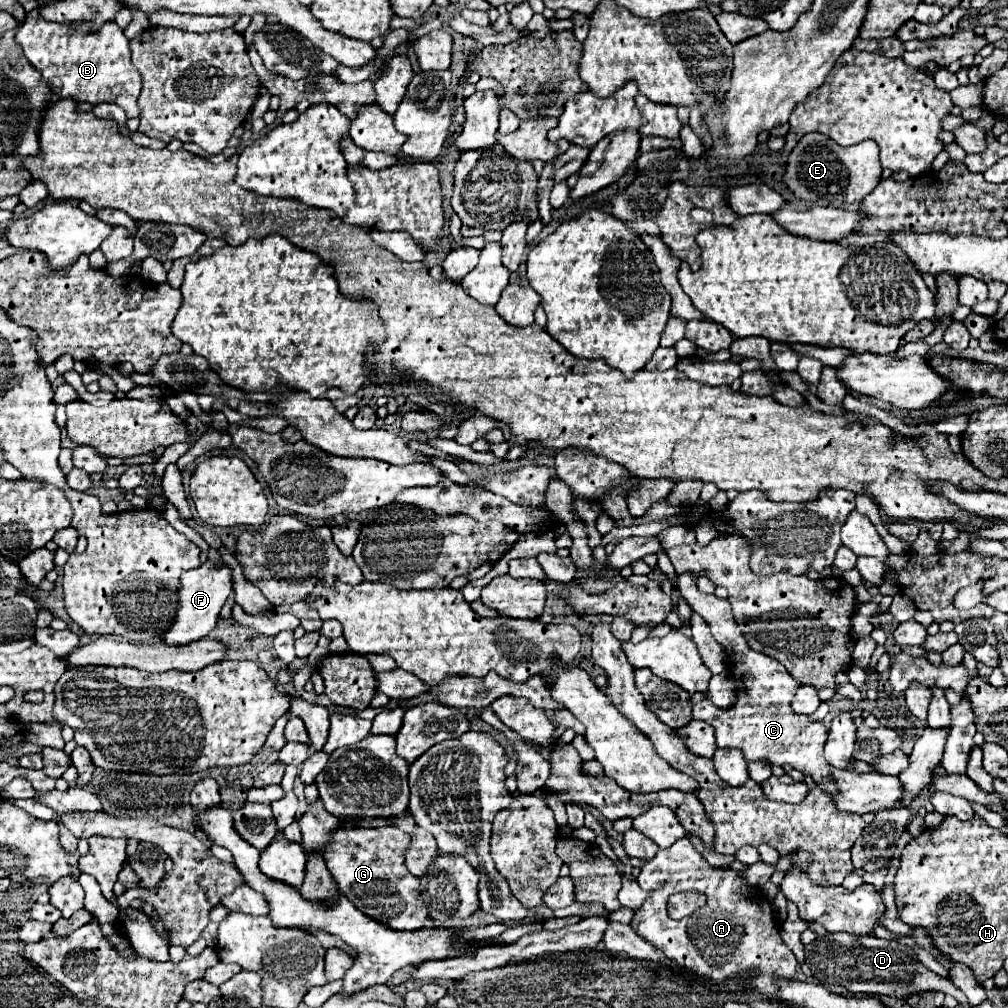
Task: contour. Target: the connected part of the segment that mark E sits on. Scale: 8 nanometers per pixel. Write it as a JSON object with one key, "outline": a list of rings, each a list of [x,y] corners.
{"outline":[[[813,132],[803,136],[791,150],[783,166],[783,182],[787,188],[805,202],[821,202],[841,208],[845,202],[863,200],[871,194],[881,180],[879,146],[873,140],[863,140],[855,146],[839,146],[829,136]]]}

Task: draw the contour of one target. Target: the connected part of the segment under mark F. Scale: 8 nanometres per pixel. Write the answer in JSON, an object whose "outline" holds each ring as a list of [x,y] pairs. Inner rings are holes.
{"outline":[[[207,560],[205,564],[183,572],[181,588],[179,588],[179,610],[175,614],[173,626],[163,636],[163,642],[169,646],[183,646],[199,638],[205,638],[215,628],[219,612],[231,592],[233,592],[233,576],[227,564],[217,566],[217,564],[211,564],[211,560]]]}

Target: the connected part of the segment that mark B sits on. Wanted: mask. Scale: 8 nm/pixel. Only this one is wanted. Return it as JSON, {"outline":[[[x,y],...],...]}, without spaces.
{"outline":[[[37,10],[27,12],[23,26],[17,30],[15,40],[21,44],[27,60],[41,72],[47,84],[57,78],[57,96],[75,98],[77,102],[115,102],[127,114],[127,118],[139,116],[137,98],[141,90],[141,74],[131,64],[129,40],[115,22],[105,22],[97,32],[89,30],[89,24],[55,24],[41,18]]]}

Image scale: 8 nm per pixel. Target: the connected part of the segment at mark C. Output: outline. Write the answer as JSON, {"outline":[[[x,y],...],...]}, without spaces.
{"outline":[[[683,572],[677,576],[677,586],[687,604],[703,616],[709,624],[713,638],[723,644],[729,656],[729,670],[737,686],[737,700],[729,708],[717,708],[709,698],[693,706],[693,718],[703,720],[715,728],[715,738],[719,748],[739,748],[745,754],[747,762],[769,762],[769,764],[789,764],[791,768],[809,774],[817,788],[821,788],[829,798],[837,796],[837,786],[831,776],[833,766],[825,760],[825,724],[813,722],[807,714],[795,714],[791,708],[793,692],[799,690],[801,682],[797,682],[781,662],[755,652],[749,648],[745,636],[741,634],[737,622],[731,614],[731,604],[727,600],[719,600],[713,594],[699,592],[695,584],[693,572]]]}

